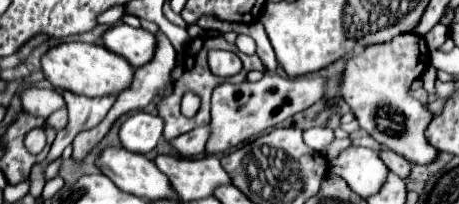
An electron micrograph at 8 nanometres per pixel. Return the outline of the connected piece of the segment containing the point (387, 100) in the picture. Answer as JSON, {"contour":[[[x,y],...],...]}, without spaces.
{"contour":[[[415,33],[397,35],[391,43],[367,47],[363,53],[347,59],[343,69],[343,83],[339,87],[341,99],[351,107],[359,127],[375,141],[399,153],[407,161],[427,165],[435,159],[437,149],[431,147],[423,135],[431,113],[411,97],[409,87],[429,65],[429,49],[423,37]]]}

